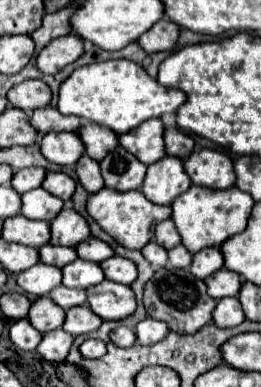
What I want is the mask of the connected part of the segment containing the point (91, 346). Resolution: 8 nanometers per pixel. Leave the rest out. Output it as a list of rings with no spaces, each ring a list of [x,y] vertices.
[[[85,339],[85,341],[81,343],[79,351],[81,351],[81,355],[87,357],[87,359],[99,359],[99,357],[103,357],[103,355],[107,353],[107,345],[105,345],[105,341],[101,341],[101,339]]]

